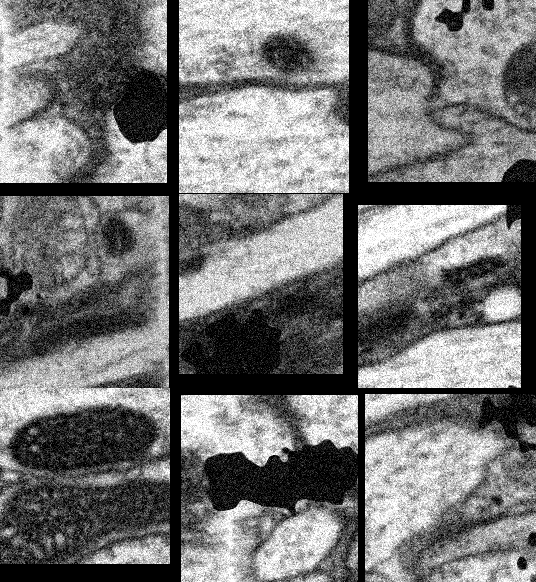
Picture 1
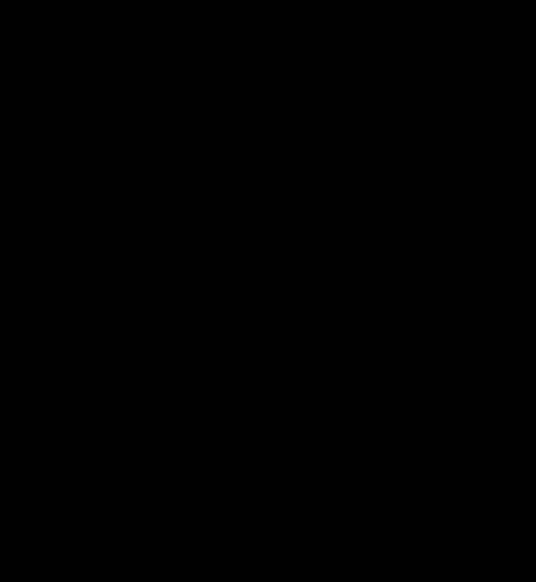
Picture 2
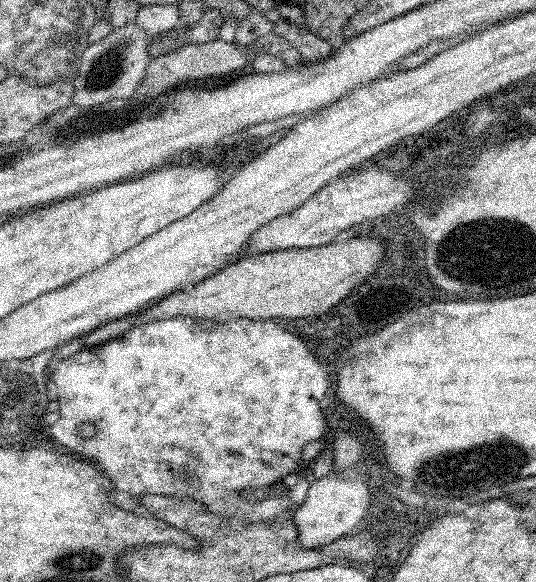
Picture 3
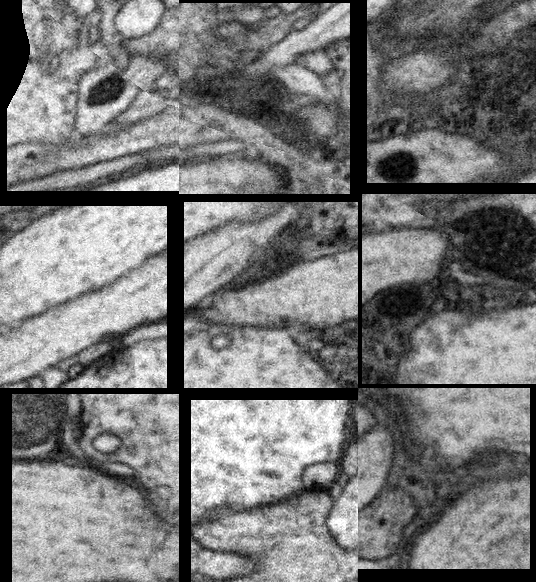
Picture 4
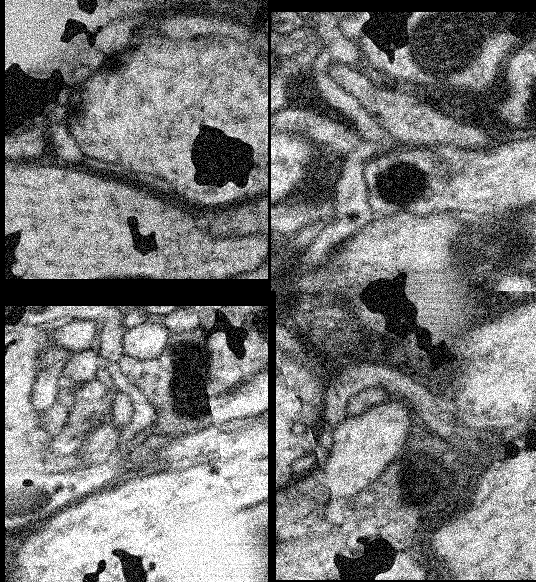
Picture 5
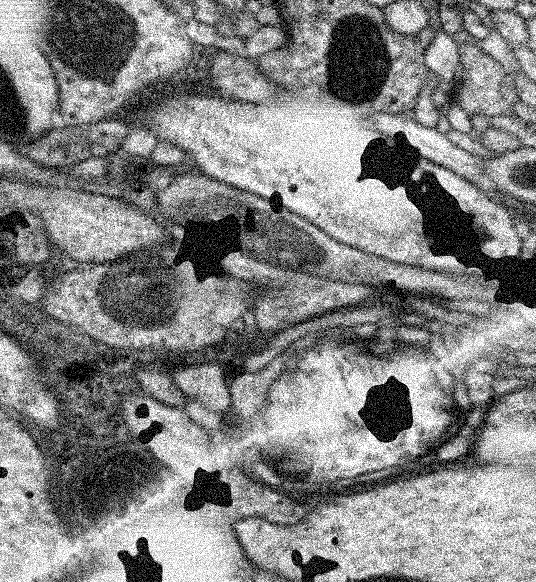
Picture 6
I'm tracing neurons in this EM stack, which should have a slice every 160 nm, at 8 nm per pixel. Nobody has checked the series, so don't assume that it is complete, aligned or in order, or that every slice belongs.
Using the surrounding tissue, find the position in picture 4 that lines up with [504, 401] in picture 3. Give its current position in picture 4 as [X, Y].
[508, 394]

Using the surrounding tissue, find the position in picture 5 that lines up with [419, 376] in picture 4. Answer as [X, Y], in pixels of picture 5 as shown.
[410, 359]

